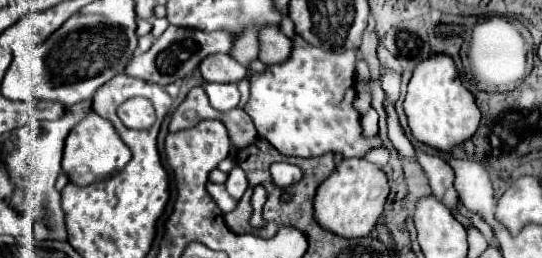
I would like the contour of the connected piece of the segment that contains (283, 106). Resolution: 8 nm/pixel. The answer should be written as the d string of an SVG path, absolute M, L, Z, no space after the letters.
M294 34L290 58L282 64L266 66L264 72L248 72L250 78L250 100L246 104L246 114L252 118L258 136L274 144L274 148L284 156L296 158L314 158L326 152L342 154L342 158L364 158L370 150L382 148L382 140L376 134L374 138L366 138L360 126L360 114L354 108L356 88L354 88L354 70L356 70L356 52L326 52L318 46L308 44L302 36Z

